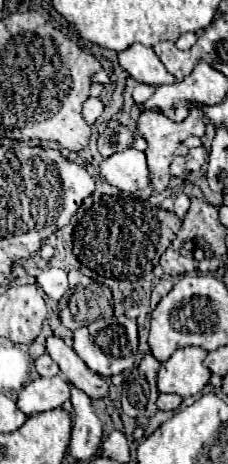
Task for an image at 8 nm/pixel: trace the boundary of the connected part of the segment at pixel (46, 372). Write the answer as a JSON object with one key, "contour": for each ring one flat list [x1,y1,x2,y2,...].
{"contour":[[47,352,35,360,35,368,37,368,39,376,55,376,55,374,59,374,57,364,53,362,53,358]]}

